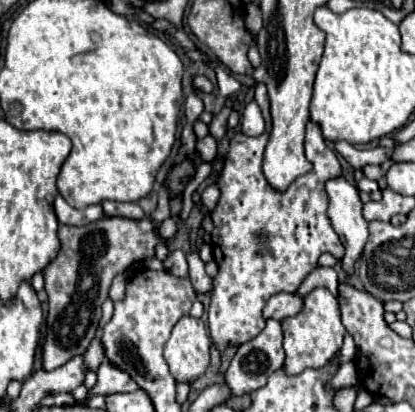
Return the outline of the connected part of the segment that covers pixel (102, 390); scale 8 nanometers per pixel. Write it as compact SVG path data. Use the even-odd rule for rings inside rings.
M102 363L98 367L98 383L90 389L90 395L98 393L98 395L110 395L110 393L130 393L138 389L138 383L134 383L134 379L130 379L130 375L126 375L126 371L118 371L118 367L114 367L112 363Z

